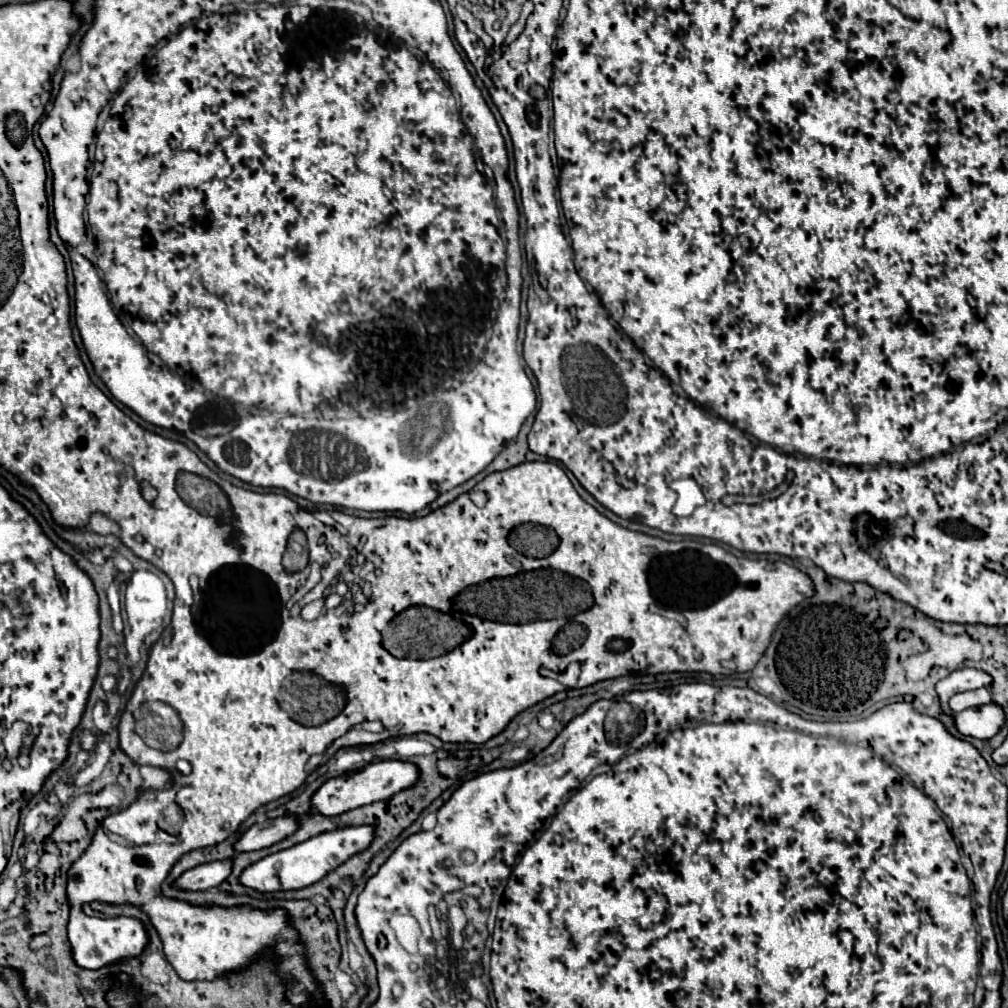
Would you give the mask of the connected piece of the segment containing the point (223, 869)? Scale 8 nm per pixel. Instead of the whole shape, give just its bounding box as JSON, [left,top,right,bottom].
[172,862,230,890]

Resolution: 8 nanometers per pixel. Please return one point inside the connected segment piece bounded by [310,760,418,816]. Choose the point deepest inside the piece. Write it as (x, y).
(380, 780)

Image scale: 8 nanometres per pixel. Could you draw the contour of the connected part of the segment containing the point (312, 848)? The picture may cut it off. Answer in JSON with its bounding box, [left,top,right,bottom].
[238,826,374,894]

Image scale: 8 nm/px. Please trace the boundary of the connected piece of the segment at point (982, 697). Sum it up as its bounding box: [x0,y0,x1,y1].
[952,688,992,712]

